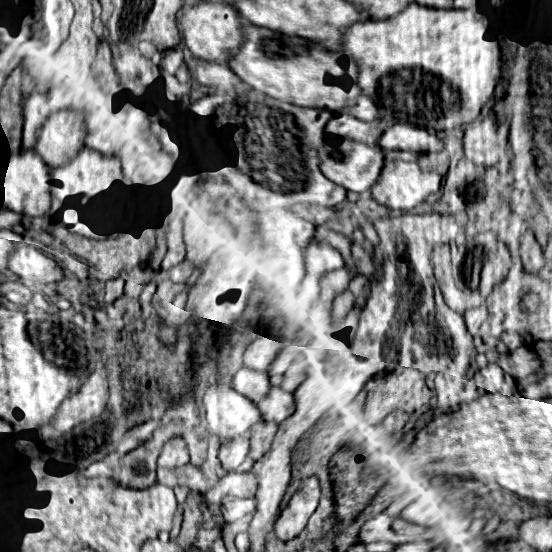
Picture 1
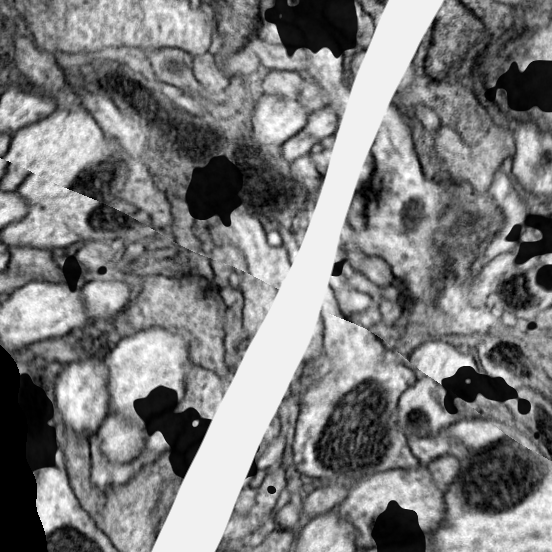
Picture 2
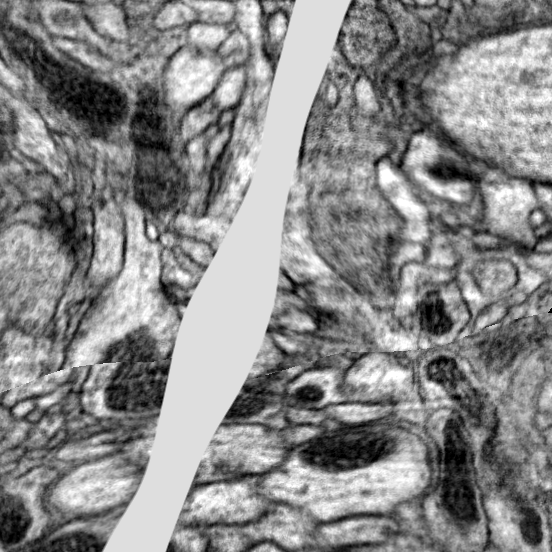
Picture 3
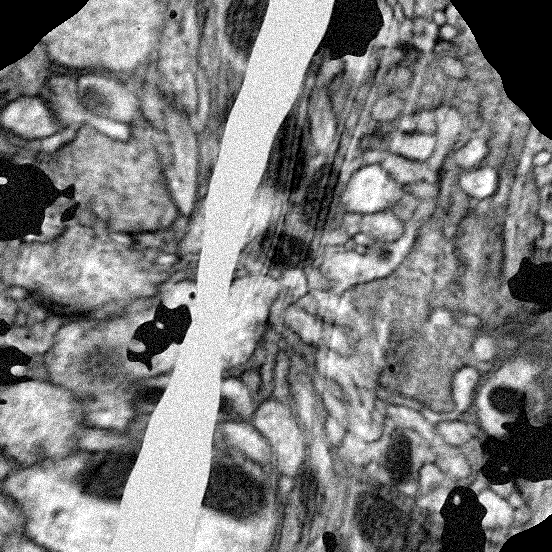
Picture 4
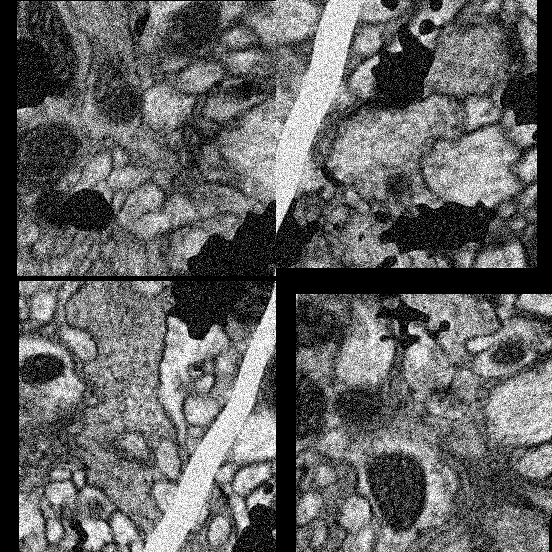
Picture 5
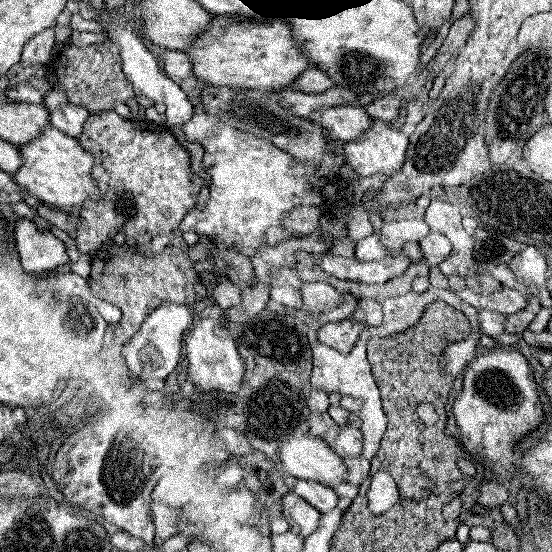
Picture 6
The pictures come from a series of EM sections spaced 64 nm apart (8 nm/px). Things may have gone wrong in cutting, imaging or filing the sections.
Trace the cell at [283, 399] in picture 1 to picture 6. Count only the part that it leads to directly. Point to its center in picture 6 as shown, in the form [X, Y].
[349, 443]

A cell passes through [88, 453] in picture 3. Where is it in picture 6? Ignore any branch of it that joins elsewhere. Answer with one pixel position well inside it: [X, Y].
[175, 64]

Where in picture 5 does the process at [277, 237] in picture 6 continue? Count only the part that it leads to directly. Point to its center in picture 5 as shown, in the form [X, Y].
[215, 177]

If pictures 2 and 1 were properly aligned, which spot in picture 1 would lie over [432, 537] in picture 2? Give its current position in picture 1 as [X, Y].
[338, 46]

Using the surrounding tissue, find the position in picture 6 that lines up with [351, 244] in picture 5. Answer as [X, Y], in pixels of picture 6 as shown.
[175, 285]

